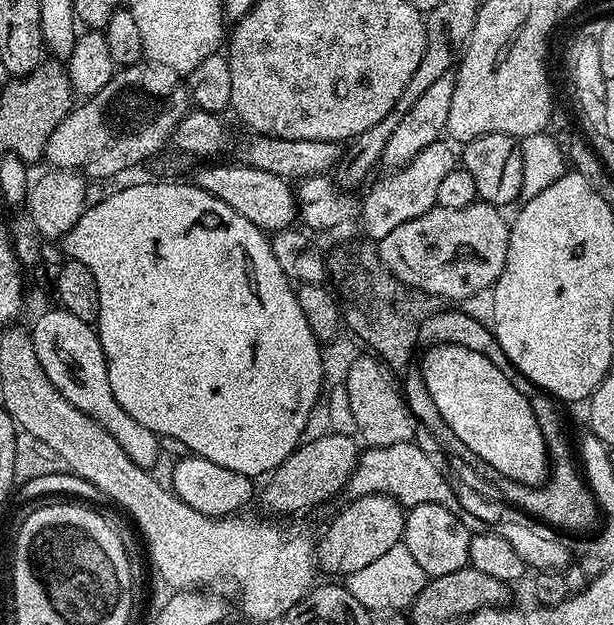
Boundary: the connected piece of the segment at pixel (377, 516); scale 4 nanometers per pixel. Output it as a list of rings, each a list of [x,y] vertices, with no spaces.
[[[359,496],[349,501],[351,504],[347,508],[342,508],[334,516],[334,521],[326,528],[322,540],[316,544],[316,564],[319,569],[326,572],[335,572],[338,578],[350,576],[356,570],[361,570],[363,566],[368,566],[380,554],[392,550],[402,539],[402,531],[406,525],[406,512],[398,501],[391,496]]]

